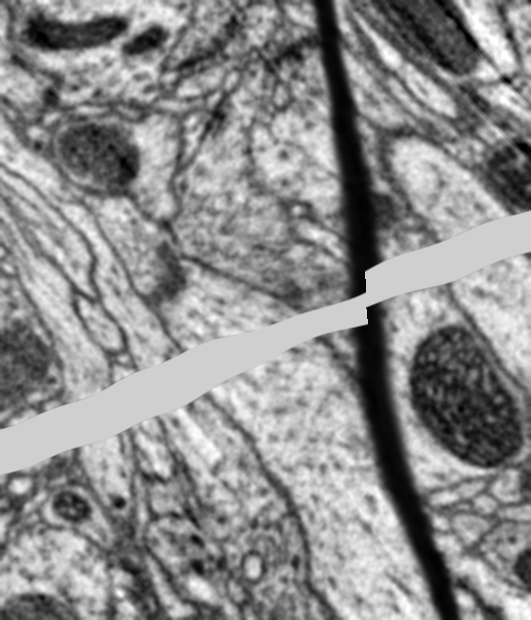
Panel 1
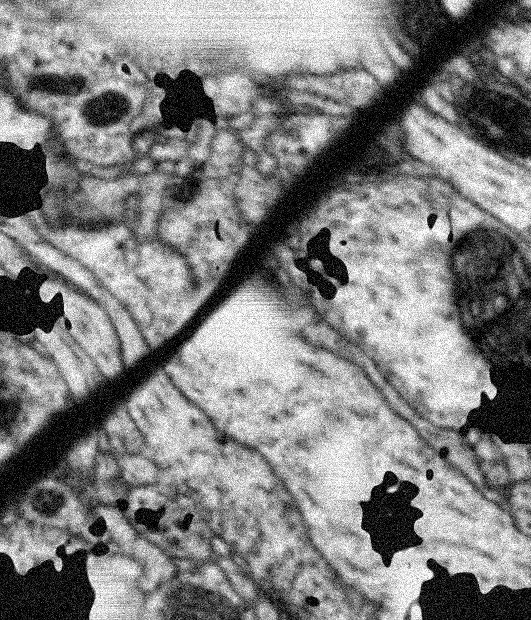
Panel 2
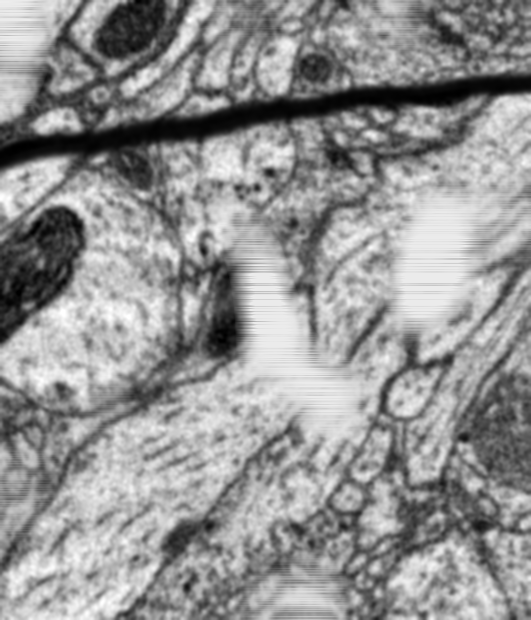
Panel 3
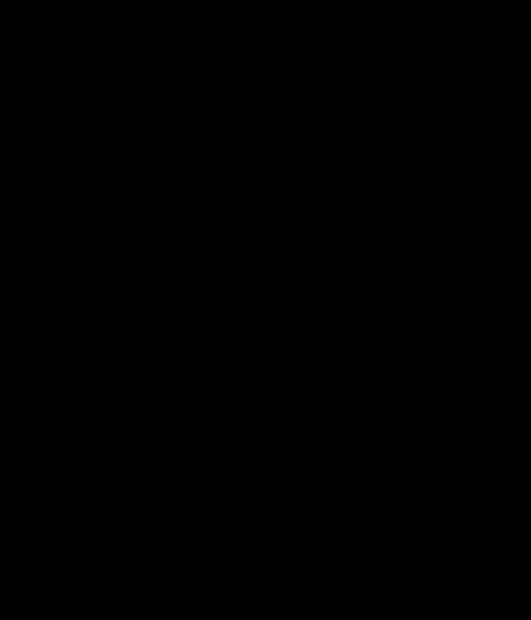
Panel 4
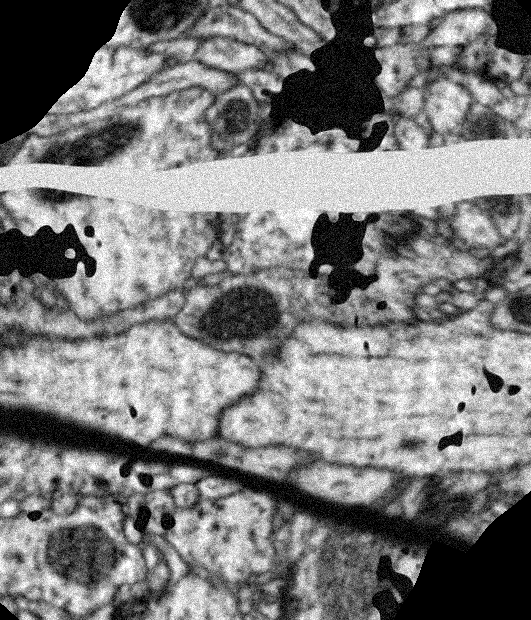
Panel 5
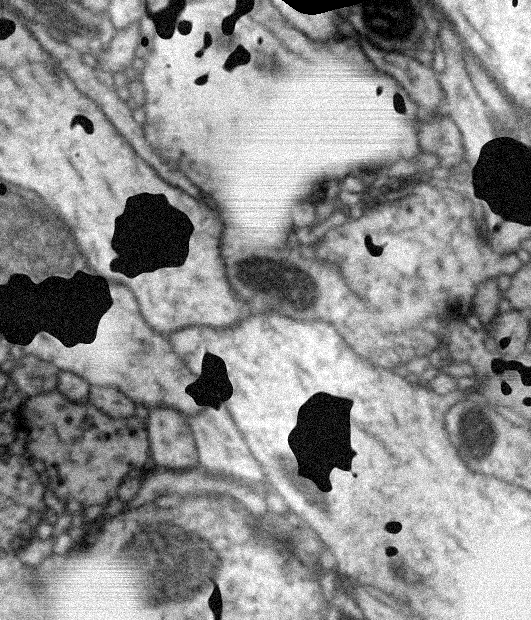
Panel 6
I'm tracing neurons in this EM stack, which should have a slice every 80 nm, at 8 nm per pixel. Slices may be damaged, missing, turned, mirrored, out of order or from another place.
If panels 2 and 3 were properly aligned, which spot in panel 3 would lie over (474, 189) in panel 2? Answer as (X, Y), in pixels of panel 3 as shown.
(66, 174)

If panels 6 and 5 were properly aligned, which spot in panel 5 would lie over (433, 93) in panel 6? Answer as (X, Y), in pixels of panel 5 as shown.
(243, 24)

